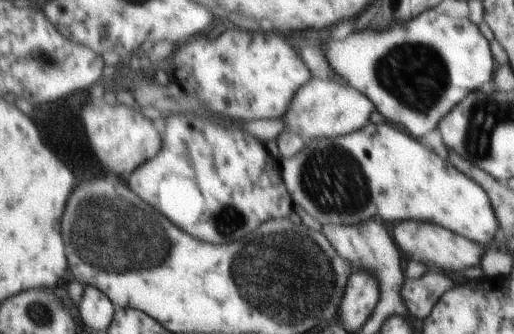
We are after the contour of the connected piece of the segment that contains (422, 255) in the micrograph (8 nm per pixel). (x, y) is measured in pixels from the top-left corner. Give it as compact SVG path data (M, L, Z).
M397 223L397 227L393 229L393 239L395 239L397 247L401 247L401 251L409 259L423 261L423 263L433 263L433 265L437 265L441 269L451 269L451 271L477 267L484 253L481 245L467 241L465 237L451 233L447 229L435 227L431 223L429 225L427 223Z

